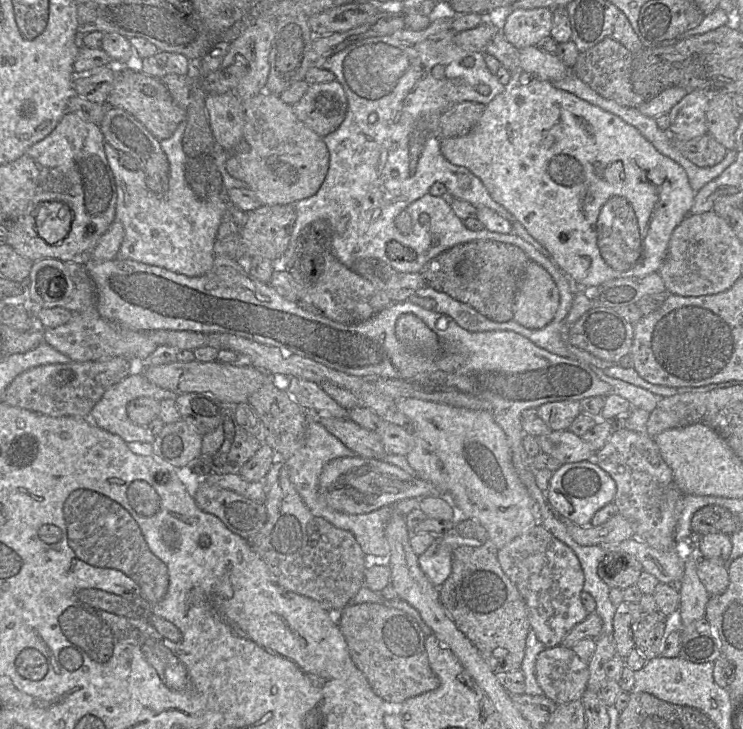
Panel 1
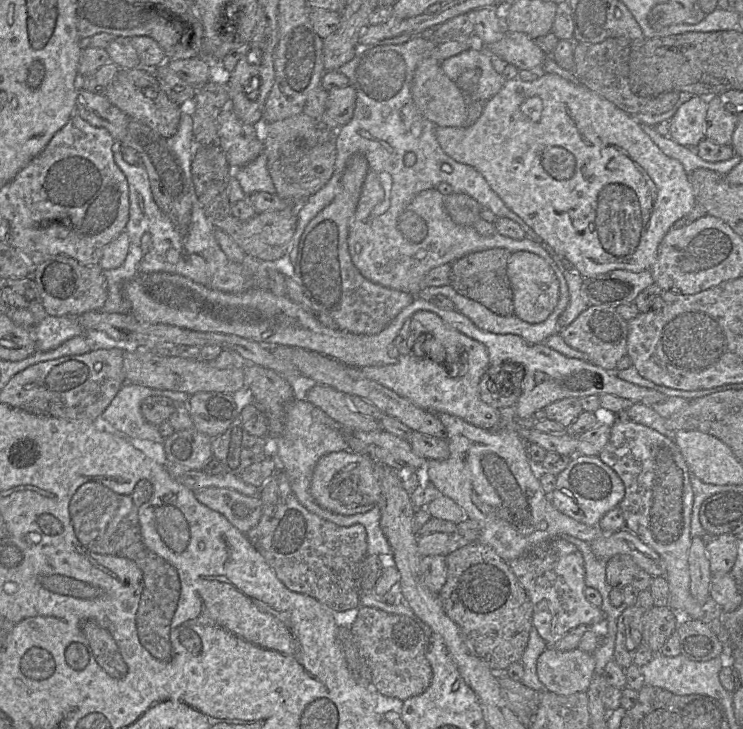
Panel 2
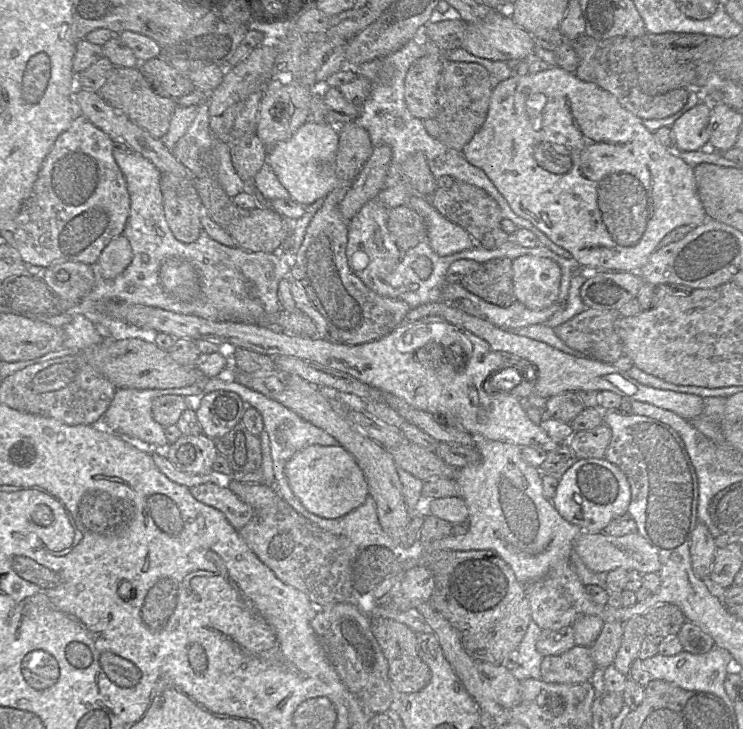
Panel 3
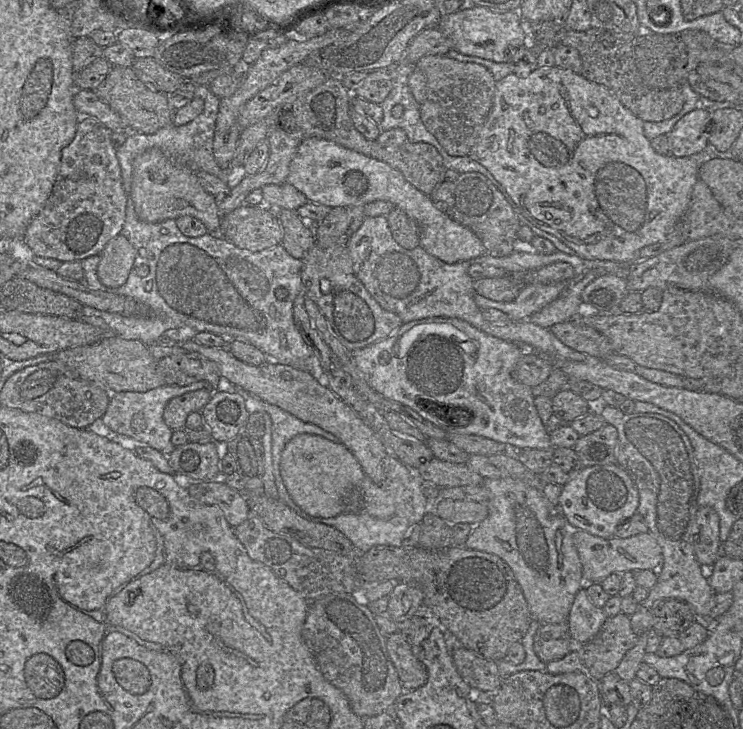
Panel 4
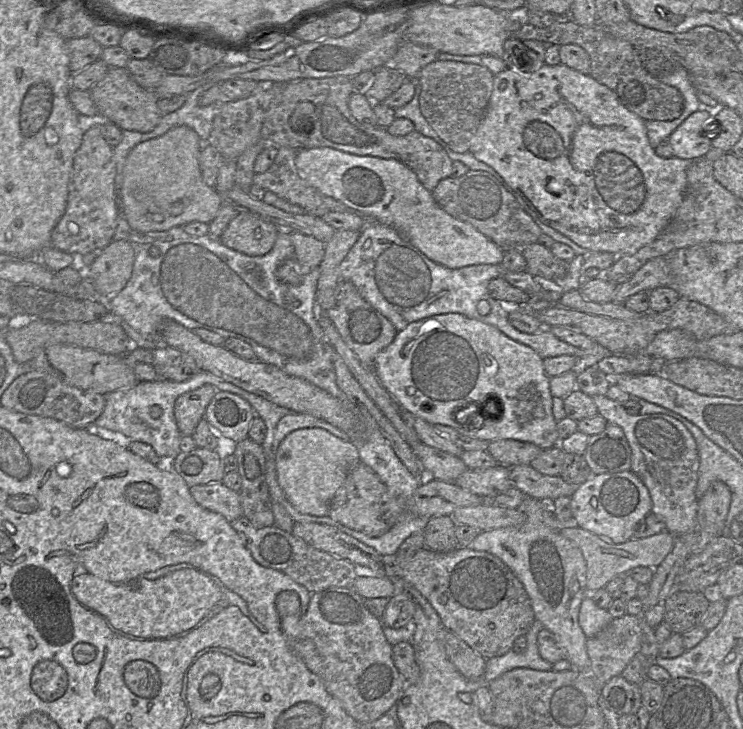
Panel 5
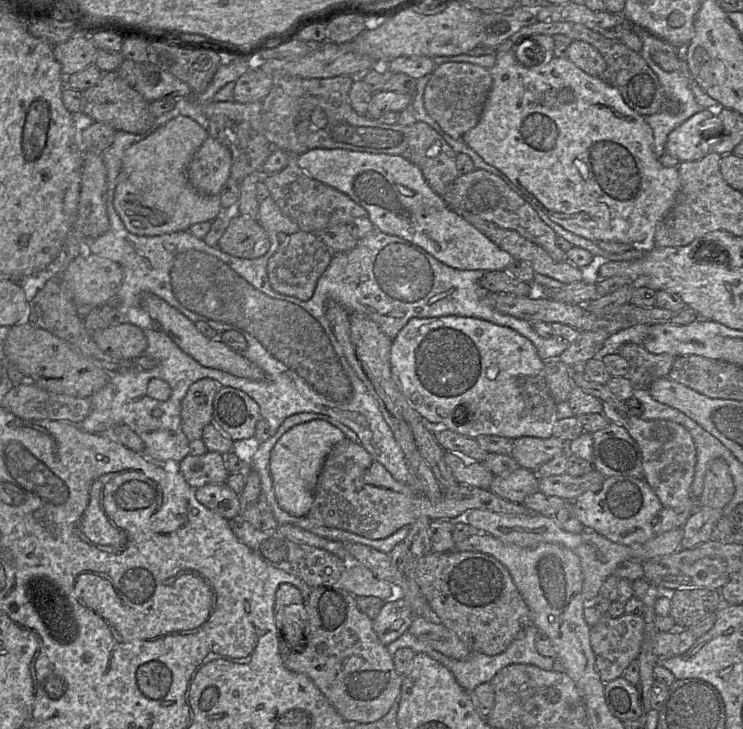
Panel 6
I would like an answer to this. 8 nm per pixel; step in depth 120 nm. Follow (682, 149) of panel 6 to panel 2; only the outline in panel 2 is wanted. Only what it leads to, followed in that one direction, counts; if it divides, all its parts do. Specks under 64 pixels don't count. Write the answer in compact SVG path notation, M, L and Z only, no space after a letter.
M694 95L683 103L670 121L670 134L677 143L695 148L706 138L707 99Z

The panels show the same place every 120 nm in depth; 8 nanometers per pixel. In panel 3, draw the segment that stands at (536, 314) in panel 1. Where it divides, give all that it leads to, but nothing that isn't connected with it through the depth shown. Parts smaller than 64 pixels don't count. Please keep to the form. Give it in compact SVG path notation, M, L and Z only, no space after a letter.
M522 255L512 260L512 282L518 302L529 309L541 310L558 297L561 269L552 259Z

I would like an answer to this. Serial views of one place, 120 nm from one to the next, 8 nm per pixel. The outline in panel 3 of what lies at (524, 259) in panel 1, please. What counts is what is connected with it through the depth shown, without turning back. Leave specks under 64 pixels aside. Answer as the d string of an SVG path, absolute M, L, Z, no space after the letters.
M506 257L481 263L474 272L459 282L469 292L499 307L516 301L512 282L512 260Z

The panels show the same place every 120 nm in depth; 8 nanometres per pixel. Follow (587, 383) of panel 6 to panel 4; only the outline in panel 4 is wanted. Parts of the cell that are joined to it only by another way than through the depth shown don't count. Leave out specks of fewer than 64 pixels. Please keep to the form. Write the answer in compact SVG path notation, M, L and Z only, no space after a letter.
M602 404L595 405L597 412L606 424L613 425L618 431L616 463L633 480L639 495L636 513L643 516L650 533L662 549L663 562L657 571L657 582L650 589L648 597L641 607L652 609L658 601L666 598L681 599L693 608L698 619L710 623L708 614L712 608L712 599L716 594L708 582L707 569L697 561L694 552L696 534L697 498L700 491L700 476L696 465L694 450L685 432L673 420L656 413L624 414L619 408Z

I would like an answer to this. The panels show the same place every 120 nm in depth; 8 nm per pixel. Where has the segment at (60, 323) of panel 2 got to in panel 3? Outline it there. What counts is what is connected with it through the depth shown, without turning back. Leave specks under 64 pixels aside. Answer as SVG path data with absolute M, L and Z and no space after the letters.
M74 314L71 322L62 329L65 333L62 349L71 348L75 351L83 351L104 340L96 326L81 314Z

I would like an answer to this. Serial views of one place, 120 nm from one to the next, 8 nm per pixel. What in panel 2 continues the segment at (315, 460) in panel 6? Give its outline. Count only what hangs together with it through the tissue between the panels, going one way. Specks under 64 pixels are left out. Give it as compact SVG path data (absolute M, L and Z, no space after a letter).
M349 450L324 455L314 468L310 484L312 498L322 508L337 514L354 515L371 510L379 505L381 498L376 463L368 455Z

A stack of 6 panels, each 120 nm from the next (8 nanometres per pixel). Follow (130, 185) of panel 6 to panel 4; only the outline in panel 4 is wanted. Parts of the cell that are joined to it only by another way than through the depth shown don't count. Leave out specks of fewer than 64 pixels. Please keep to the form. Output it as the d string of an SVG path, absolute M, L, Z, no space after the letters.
M157 148L140 153L133 161L131 198L139 220L159 223L180 216L192 216L201 221L209 234L220 234L220 213L217 199L205 191L194 171L172 161Z

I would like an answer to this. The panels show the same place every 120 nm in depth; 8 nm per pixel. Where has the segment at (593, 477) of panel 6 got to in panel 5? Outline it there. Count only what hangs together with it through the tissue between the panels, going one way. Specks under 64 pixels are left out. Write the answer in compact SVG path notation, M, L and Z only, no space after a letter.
M530 465L510 467L509 476L513 488L520 490L527 497L538 500L571 497L579 486L565 482L560 476L541 474Z

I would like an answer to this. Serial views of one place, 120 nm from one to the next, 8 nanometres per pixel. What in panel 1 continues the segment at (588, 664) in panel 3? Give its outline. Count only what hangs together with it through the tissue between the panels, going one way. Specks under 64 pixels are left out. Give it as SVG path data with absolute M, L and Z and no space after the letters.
M563 645L545 648L536 659L535 676L538 685L543 690L543 695L557 705L567 704L581 700L588 686L588 662L582 661L572 650Z

